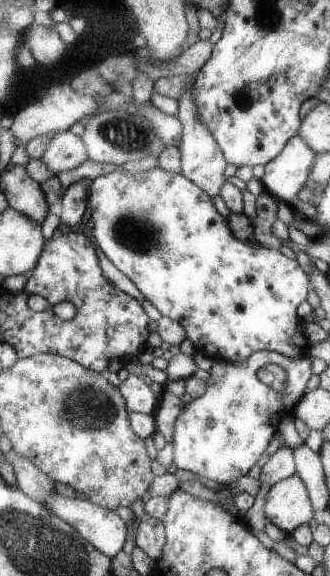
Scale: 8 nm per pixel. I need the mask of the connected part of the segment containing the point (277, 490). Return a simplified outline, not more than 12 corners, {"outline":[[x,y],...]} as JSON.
{"outline":[[296,474],[271,486],[266,518],[287,535],[314,520]]}

